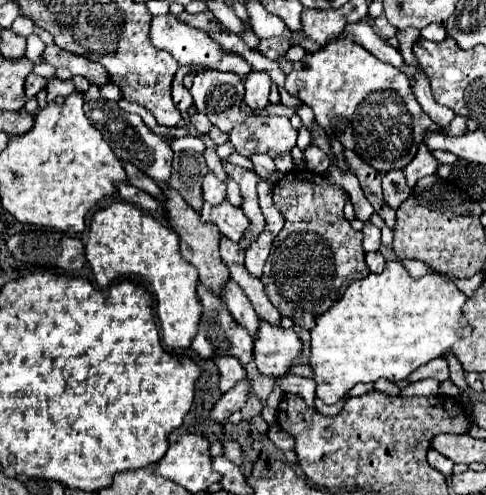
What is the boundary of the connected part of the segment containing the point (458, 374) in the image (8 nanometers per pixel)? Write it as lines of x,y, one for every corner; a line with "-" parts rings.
447,355
447,361
449,361
449,367
451,367
451,381
453,381
461,391
465,391
465,389
467,389
467,383
465,383
465,371
463,371
463,367
457,363
455,355

